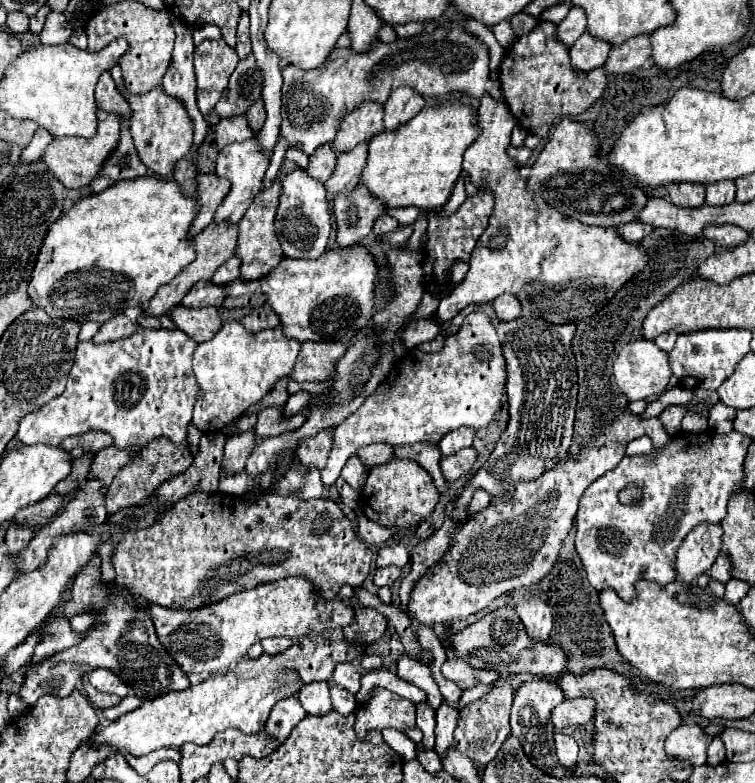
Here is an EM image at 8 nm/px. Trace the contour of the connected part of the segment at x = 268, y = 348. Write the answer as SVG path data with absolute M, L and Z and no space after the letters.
M238 320L224 322L216 336L198 344L194 352L194 376L198 382L194 426L204 434L220 432L226 424L240 418L252 404L260 402L280 378L292 374L298 352L300 342L288 340L282 326L252 334Z

